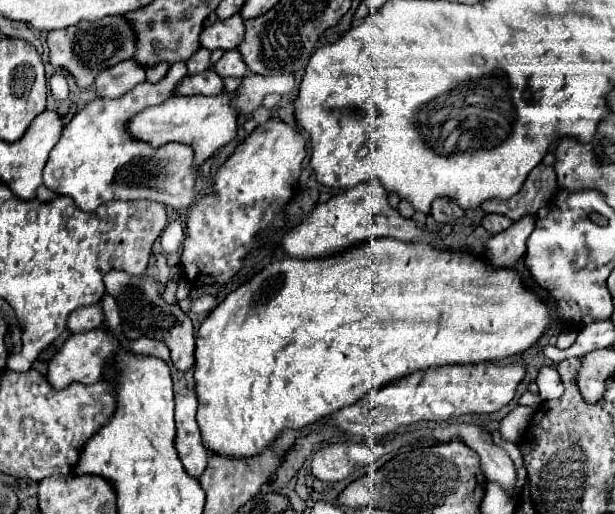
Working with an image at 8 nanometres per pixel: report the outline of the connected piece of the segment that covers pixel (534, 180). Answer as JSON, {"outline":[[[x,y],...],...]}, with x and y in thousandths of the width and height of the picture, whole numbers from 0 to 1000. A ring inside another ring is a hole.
{"outline":[[[875,319],[855,346],[849,370],[826,389],[790,389],[780,405],[787,412],[807,412],[826,420],[829,428],[846,428],[855,416],[872,420],[872,412],[898,389],[907,370],[904,335],[898,323]]]}

